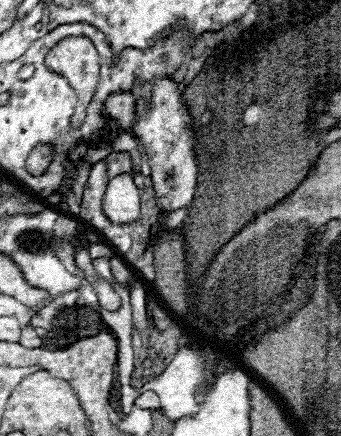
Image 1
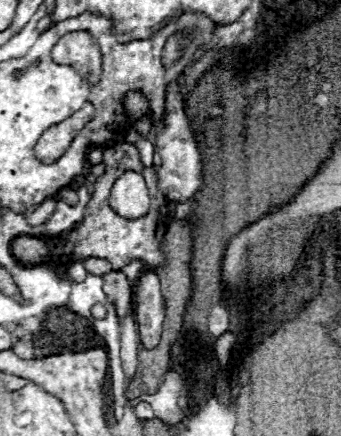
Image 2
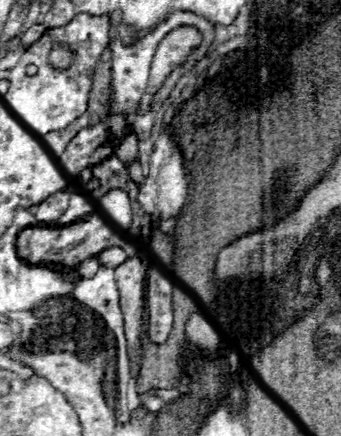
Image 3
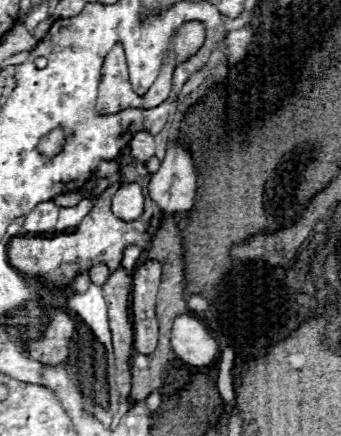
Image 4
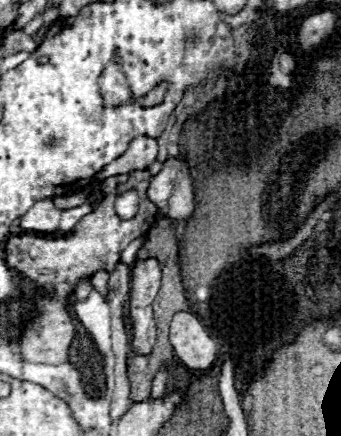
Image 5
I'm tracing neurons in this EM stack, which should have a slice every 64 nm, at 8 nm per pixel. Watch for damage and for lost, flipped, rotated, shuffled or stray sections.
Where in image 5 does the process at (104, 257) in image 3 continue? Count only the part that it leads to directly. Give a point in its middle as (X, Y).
(100, 281)

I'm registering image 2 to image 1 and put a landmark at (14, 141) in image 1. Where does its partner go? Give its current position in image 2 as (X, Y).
(26, 126)

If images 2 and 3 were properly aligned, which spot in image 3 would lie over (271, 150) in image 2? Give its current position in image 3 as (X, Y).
(266, 154)

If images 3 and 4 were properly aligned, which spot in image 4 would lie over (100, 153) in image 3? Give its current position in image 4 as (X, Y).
(114, 141)

